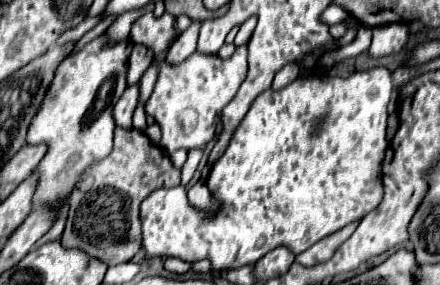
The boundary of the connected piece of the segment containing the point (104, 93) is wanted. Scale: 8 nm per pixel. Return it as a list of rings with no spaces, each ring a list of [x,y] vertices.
[[[101,34],[95,40],[87,42],[81,50],[73,52],[67,60],[61,62],[55,74],[55,82],[51,84],[51,90],[47,90],[43,106],[29,126],[27,144],[49,146],[43,164],[39,164],[39,170],[35,170],[37,174],[41,174],[39,190],[35,190],[35,206],[61,206],[59,222],[55,222],[51,232],[47,232],[47,236],[43,236],[37,246],[59,240],[65,226],[63,216],[67,214],[69,194],[73,192],[77,178],[91,162],[105,158],[111,152],[115,130],[113,106],[127,88],[127,64],[133,46],[135,44],[131,38],[109,44],[107,34]]]

